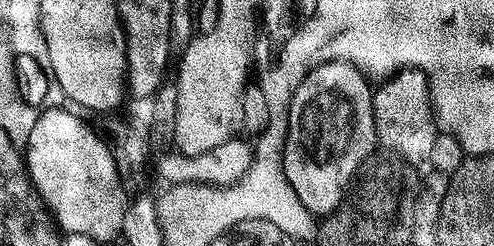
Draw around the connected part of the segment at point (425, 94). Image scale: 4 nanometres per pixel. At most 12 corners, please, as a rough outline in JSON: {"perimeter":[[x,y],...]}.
{"perimeter":[[414,67],[374,91],[378,143],[429,160],[440,128]]}

